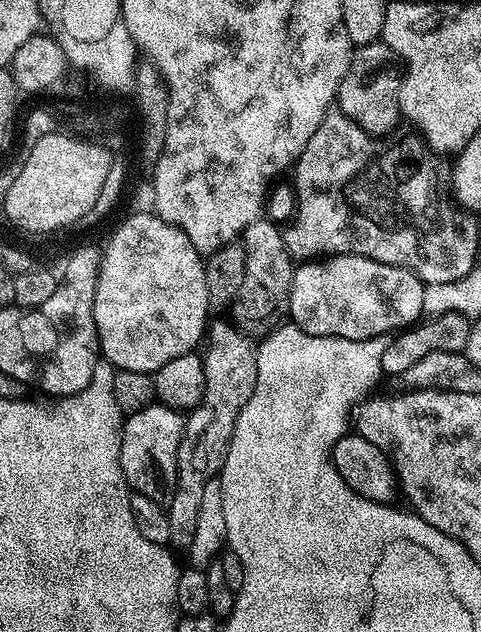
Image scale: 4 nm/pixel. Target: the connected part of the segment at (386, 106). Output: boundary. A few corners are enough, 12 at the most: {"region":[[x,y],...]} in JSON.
{"region":[[361,44],[335,103],[382,138],[401,123],[402,61]]}

